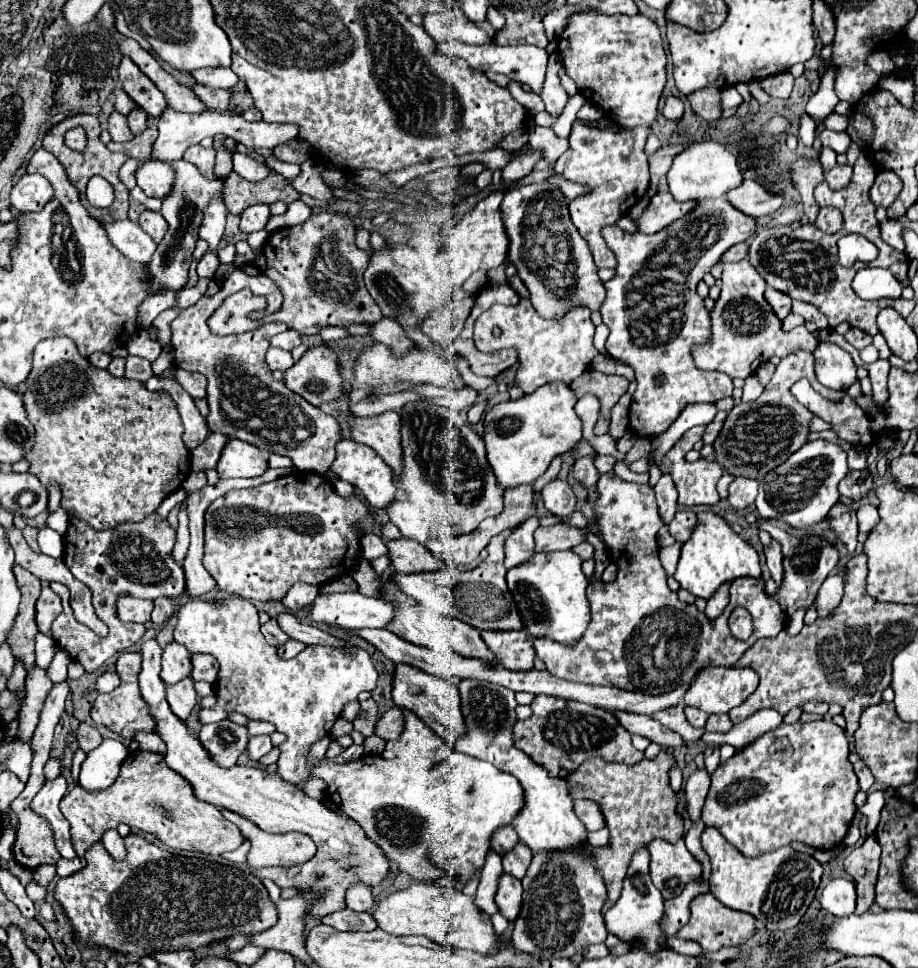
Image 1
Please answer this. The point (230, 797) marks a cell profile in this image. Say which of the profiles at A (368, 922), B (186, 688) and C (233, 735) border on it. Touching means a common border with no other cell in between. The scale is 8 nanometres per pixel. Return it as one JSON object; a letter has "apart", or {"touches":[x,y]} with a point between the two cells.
{"A":{"touches":[333,912]},"B":{"touches":[170,707]},"C":{"touches":[211,756]}}

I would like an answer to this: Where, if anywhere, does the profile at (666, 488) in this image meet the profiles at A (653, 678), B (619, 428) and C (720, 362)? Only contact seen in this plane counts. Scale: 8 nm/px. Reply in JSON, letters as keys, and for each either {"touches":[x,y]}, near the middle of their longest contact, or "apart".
{"A":{"touches":[657,506]},"B":"apart","C":"apart"}

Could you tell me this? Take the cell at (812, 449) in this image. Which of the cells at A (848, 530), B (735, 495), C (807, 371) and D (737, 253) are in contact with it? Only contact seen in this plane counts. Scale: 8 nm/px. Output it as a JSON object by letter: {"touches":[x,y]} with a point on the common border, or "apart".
{"A":{"touches":[832,506]},"B":{"touches":[757,493]},"C":{"touches":[782,462]},"D":"apart"}

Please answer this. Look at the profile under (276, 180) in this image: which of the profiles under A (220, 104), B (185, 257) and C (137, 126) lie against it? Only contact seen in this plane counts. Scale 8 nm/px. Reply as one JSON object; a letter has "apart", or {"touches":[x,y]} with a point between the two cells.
{"A":"apart","B":{"touches":[223,187]},"C":"apart"}

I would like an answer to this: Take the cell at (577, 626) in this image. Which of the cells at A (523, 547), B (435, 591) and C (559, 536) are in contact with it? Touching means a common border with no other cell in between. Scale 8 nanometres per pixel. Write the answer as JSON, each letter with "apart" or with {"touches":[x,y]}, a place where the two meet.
{"A":{"touches":[522,562]},"B":{"touches":[514,601]},"C":{"touches":[553,551]}}

